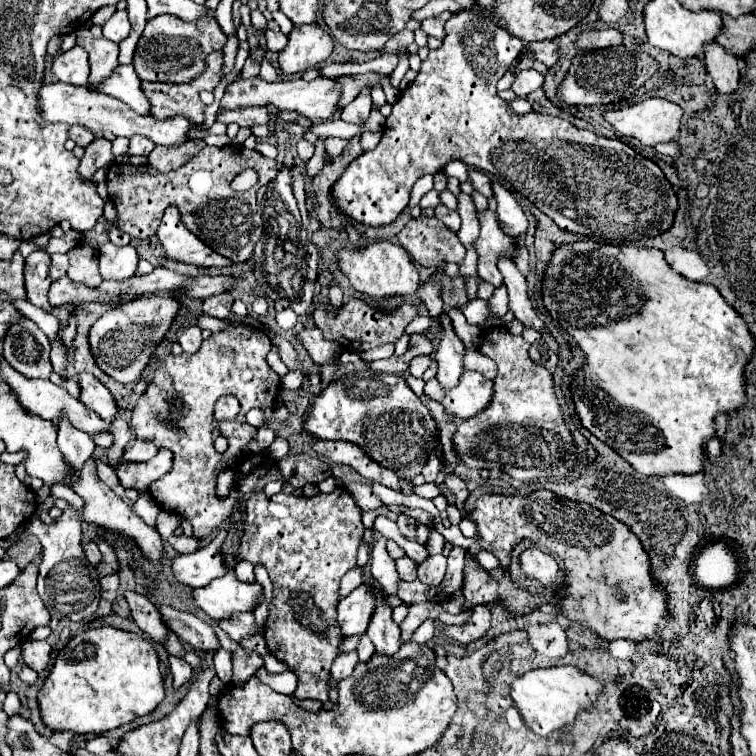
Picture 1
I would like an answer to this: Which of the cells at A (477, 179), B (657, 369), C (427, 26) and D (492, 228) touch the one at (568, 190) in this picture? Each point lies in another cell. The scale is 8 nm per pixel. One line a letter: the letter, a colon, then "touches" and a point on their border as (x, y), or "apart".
A: touches (478, 169)
B: touches (606, 242)
C: touches (444, 24)
D: apart

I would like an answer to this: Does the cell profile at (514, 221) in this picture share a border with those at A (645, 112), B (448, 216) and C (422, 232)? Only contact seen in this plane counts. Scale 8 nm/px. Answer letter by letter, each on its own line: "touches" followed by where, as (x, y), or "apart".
A: apart
B: apart
C: apart

